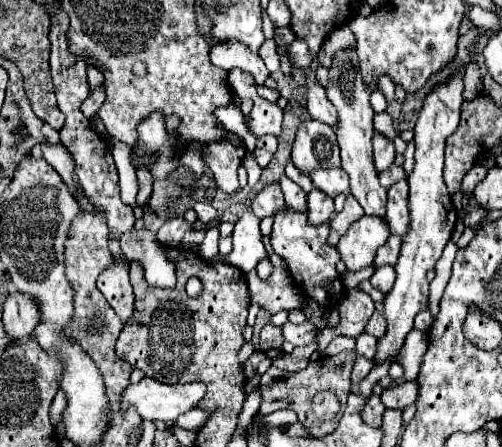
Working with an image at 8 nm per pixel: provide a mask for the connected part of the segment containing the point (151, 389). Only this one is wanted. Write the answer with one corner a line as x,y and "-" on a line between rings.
143,377
137,385
129,385
123,391
121,407
123,411
135,407
143,419
163,421
171,425
181,413
193,409
203,395
205,395
203,383
165,385
155,379

